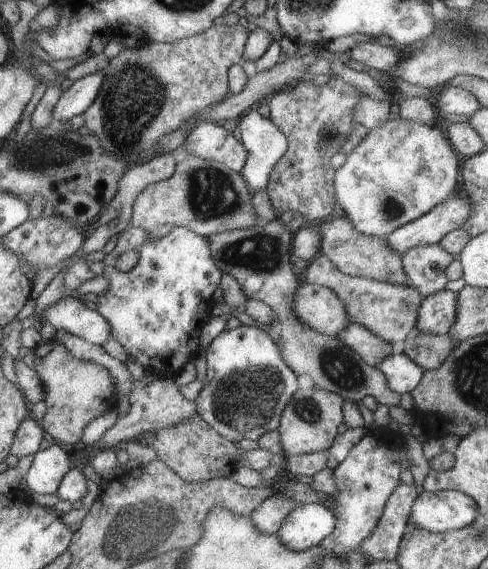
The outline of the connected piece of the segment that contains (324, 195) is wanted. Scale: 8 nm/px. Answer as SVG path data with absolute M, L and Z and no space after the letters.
M311 77L294 83L279 91L266 104L271 110L270 119L288 140L288 149L269 179L267 196L278 215L287 211L298 211L305 224L325 219L335 209L335 191L331 157L342 151L347 136L353 131L353 111L362 92L353 85L331 78L325 85L315 85Z

